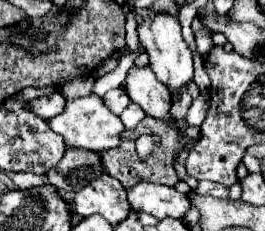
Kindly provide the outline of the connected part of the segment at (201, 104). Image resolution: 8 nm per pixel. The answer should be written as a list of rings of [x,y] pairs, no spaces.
[[[201,94],[197,100],[193,100],[189,112],[187,112],[187,118],[185,122],[191,124],[191,126],[201,126],[201,122],[205,120],[205,112],[209,108],[209,96]]]

